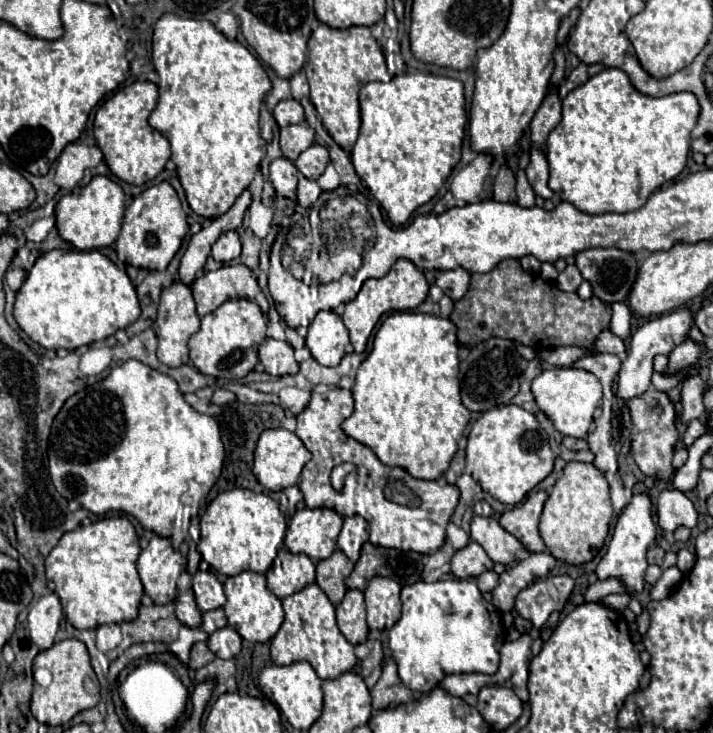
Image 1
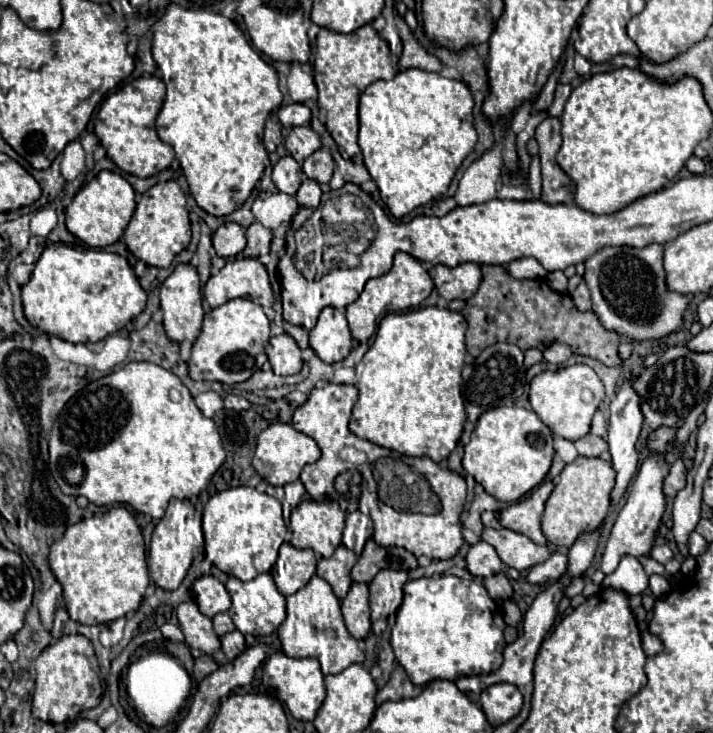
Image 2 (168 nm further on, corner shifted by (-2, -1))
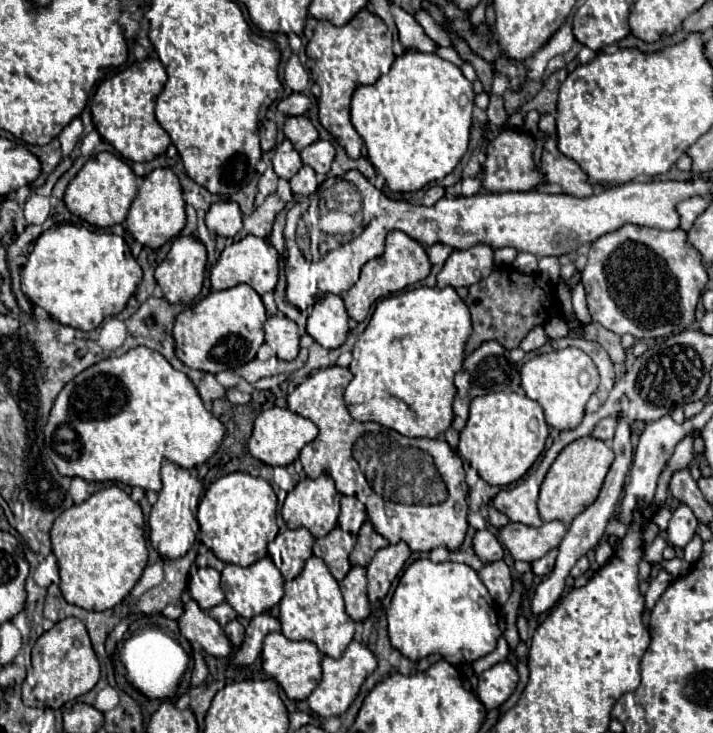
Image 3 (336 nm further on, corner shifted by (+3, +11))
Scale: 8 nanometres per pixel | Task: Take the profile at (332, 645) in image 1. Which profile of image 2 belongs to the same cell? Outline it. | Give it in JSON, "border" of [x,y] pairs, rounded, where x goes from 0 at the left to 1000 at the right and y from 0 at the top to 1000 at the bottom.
{"border":[[[438,786],[438,791],[421,802],[415,810],[401,816],[404,840],[398,851],[390,857],[390,870],[396,887],[407,898],[443,898],[452,909],[452,920],[474,920],[491,906],[508,906],[511,889],[502,884],[502,876],[488,865],[480,838],[477,819],[468,813],[463,797],[449,786]]]}

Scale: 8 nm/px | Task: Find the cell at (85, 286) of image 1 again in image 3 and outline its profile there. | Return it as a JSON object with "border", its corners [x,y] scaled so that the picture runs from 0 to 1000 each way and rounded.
{"border":[[[83,306],[52,325],[29,371],[29,393],[49,417],[58,417],[86,442],[125,453],[147,431],[164,431],[175,420],[198,379],[198,363],[170,322],[133,317],[122,308]]]}

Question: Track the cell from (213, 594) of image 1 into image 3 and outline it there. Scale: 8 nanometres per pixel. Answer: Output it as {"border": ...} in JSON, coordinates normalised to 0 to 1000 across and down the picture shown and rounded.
{"border":[[[276,775],[265,789],[265,810],[285,829],[293,832],[316,819],[307,797],[307,780],[302,775]]]}

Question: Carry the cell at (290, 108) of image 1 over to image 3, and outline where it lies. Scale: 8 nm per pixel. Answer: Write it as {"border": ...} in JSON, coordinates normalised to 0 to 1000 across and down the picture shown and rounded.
{"border":[[[408,128],[391,139],[391,153],[400,158],[422,158],[433,150],[436,136],[428,128]]]}

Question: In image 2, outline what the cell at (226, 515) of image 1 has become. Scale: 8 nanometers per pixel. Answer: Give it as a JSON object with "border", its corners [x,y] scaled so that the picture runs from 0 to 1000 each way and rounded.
{"border":[[[320,666],[292,682],[283,700],[288,760],[320,786],[353,791],[367,780],[379,780],[390,761],[390,748],[398,739],[401,715],[396,688],[359,666]]]}

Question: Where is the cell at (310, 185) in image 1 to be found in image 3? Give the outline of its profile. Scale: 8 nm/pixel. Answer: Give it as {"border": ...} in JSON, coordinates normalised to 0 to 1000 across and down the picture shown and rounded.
{"border":[[[425,226],[425,229],[405,246],[405,251],[408,251],[411,265],[419,265],[419,267],[433,267],[433,265],[439,265],[439,262],[445,259],[445,246],[442,246],[439,229]]]}

